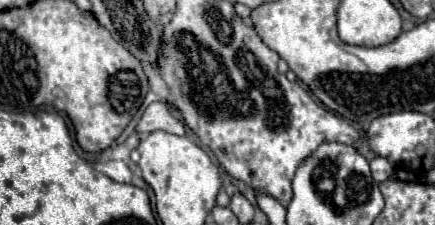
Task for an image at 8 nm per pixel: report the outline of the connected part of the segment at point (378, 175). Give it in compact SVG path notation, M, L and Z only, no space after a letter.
M376 156L370 162L370 170L372 170L372 178L376 182L384 182L384 180L388 180L394 174L394 166L386 158L382 158L382 156Z

